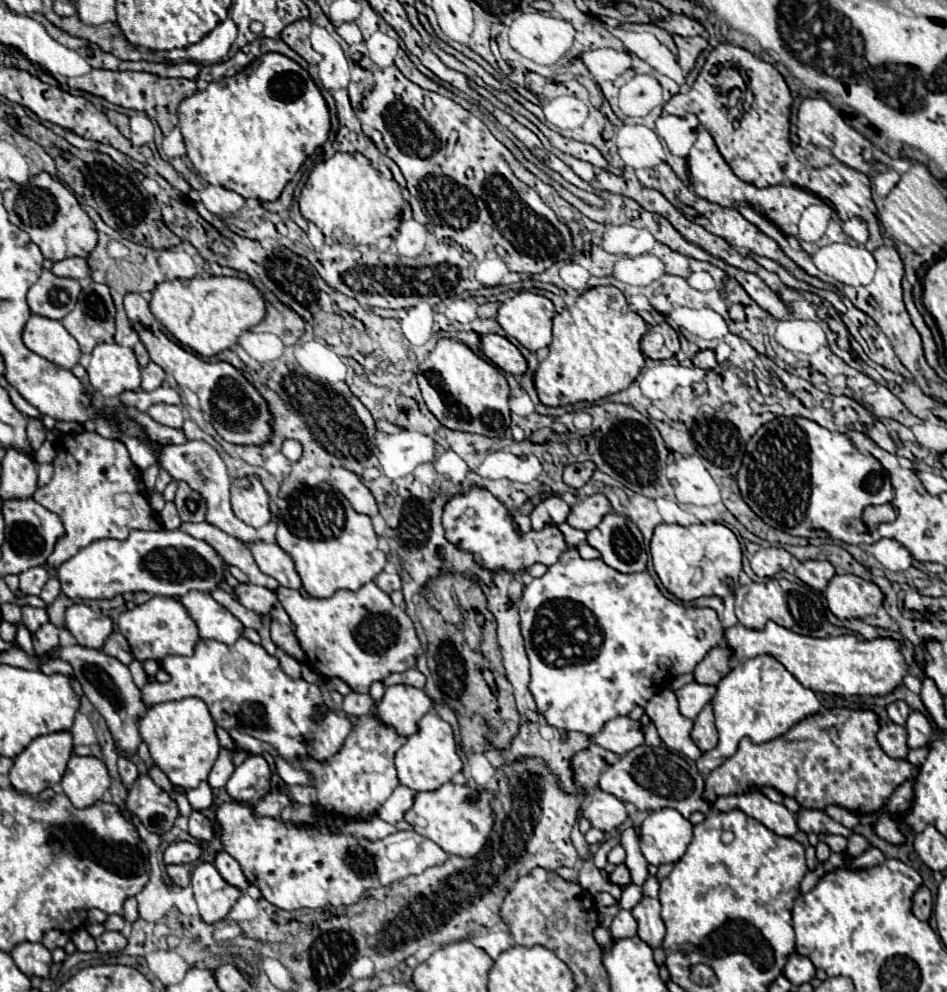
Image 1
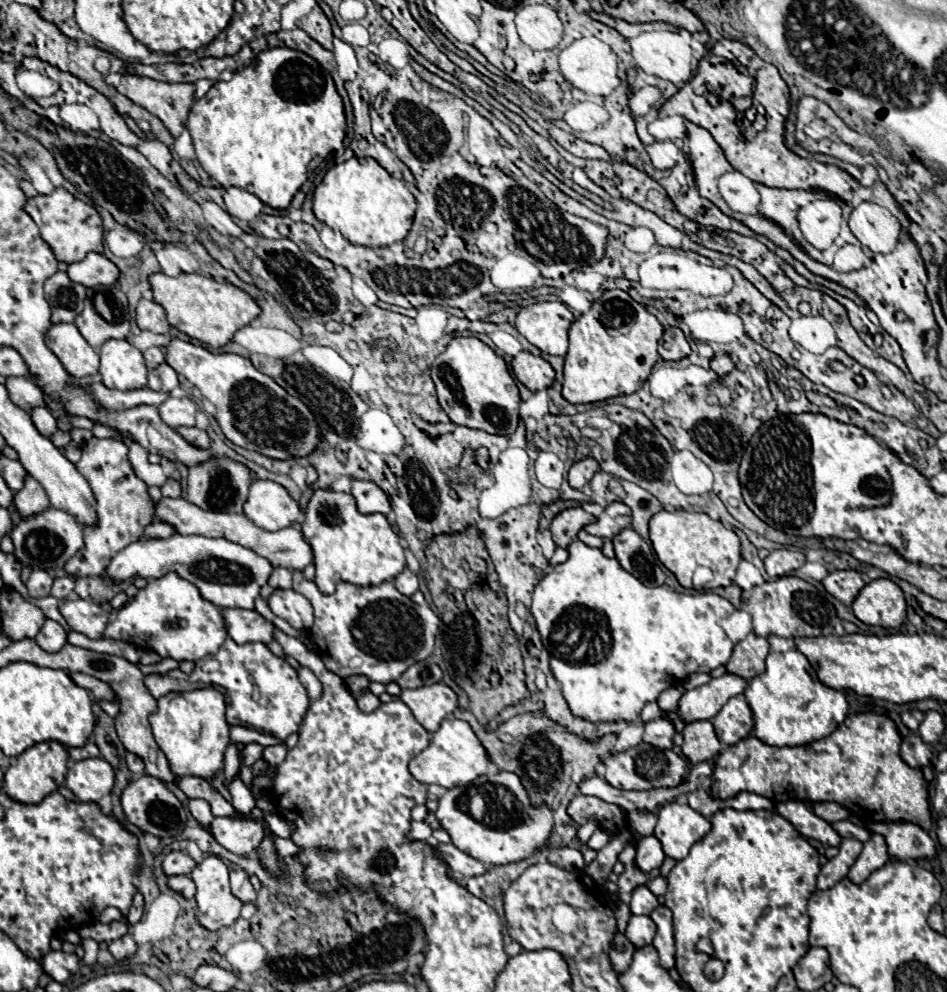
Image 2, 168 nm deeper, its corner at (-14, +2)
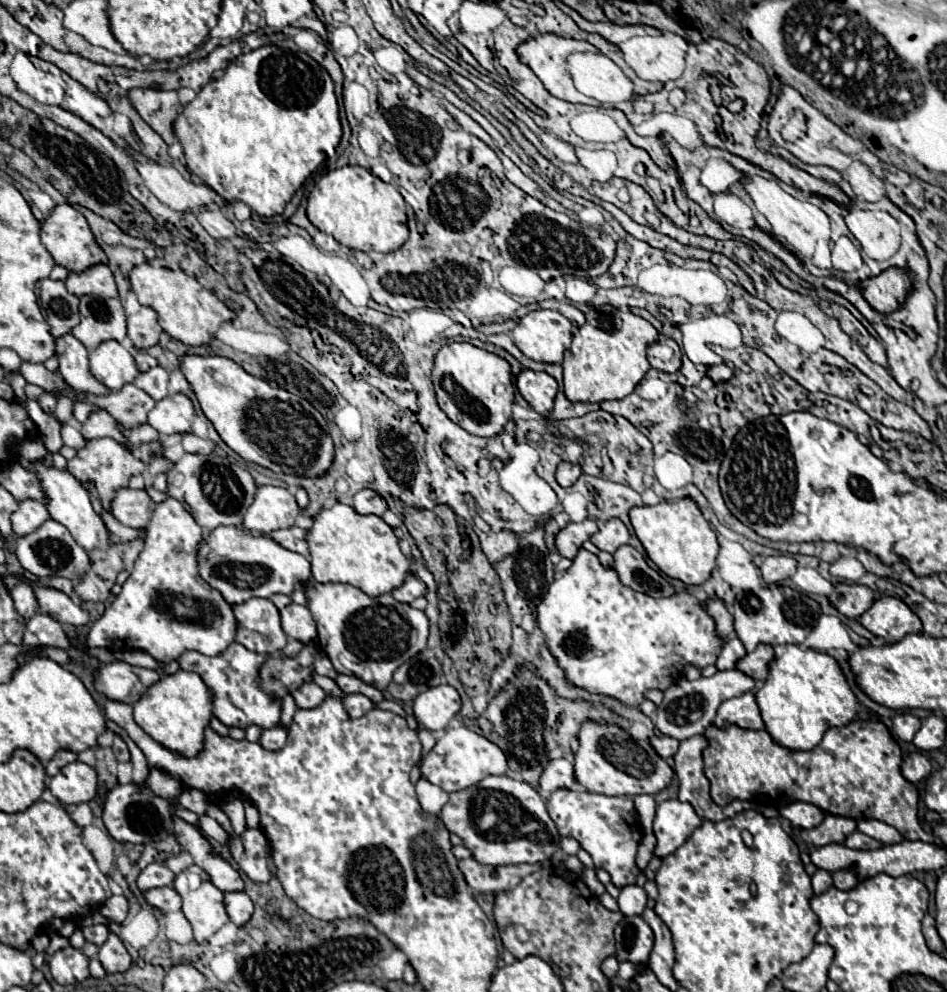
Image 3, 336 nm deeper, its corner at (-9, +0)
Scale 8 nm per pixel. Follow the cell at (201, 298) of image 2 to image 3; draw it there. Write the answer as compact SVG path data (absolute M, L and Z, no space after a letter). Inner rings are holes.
M143 263L129 273L129 279L133 293L139 297L139 303L153 307L163 331L169 333L173 339L183 341L185 345L207 345L223 323L235 319L235 311L231 311L221 299L217 299L213 291L201 287L197 279L185 275L183 271L155 269L149 263Z

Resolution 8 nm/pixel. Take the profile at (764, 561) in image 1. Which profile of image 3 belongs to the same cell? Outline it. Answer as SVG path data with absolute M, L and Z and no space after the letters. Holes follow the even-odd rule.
M775 555L775 557L765 557L761 565L761 573L765 583L779 583L783 579L789 579L795 573L797 561L793 557L785 555Z

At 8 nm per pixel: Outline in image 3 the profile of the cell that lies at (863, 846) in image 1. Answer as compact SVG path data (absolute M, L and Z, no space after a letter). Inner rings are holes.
M817 869L817 873L811 877L813 881L813 891L819 895L819 893L825 893L831 885L833 885L833 879L831 879L831 873L829 871L823 871L823 869Z

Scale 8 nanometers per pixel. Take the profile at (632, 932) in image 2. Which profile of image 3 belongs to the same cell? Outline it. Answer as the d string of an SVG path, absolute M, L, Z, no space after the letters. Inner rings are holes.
M623 917L615 927L615 955L635 965L649 959L653 947L653 931L641 917Z

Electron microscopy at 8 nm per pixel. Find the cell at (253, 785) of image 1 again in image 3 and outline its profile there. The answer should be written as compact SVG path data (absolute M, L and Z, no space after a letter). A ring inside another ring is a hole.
M279 725L279 727L275 727L275 729L263 731L259 745L265 747L267 751L281 751L281 749L285 747L285 741L287 741L287 731Z

